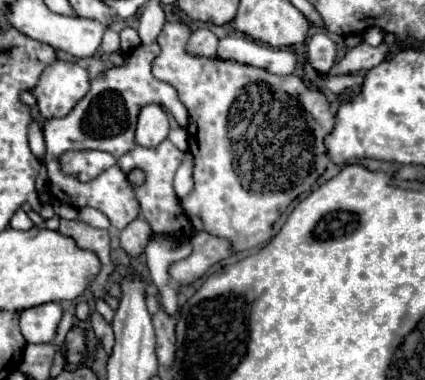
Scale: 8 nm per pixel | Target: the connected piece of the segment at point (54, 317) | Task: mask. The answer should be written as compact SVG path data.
M56 302L26 308L20 312L20 330L28 344L52 342L62 318L62 308Z

